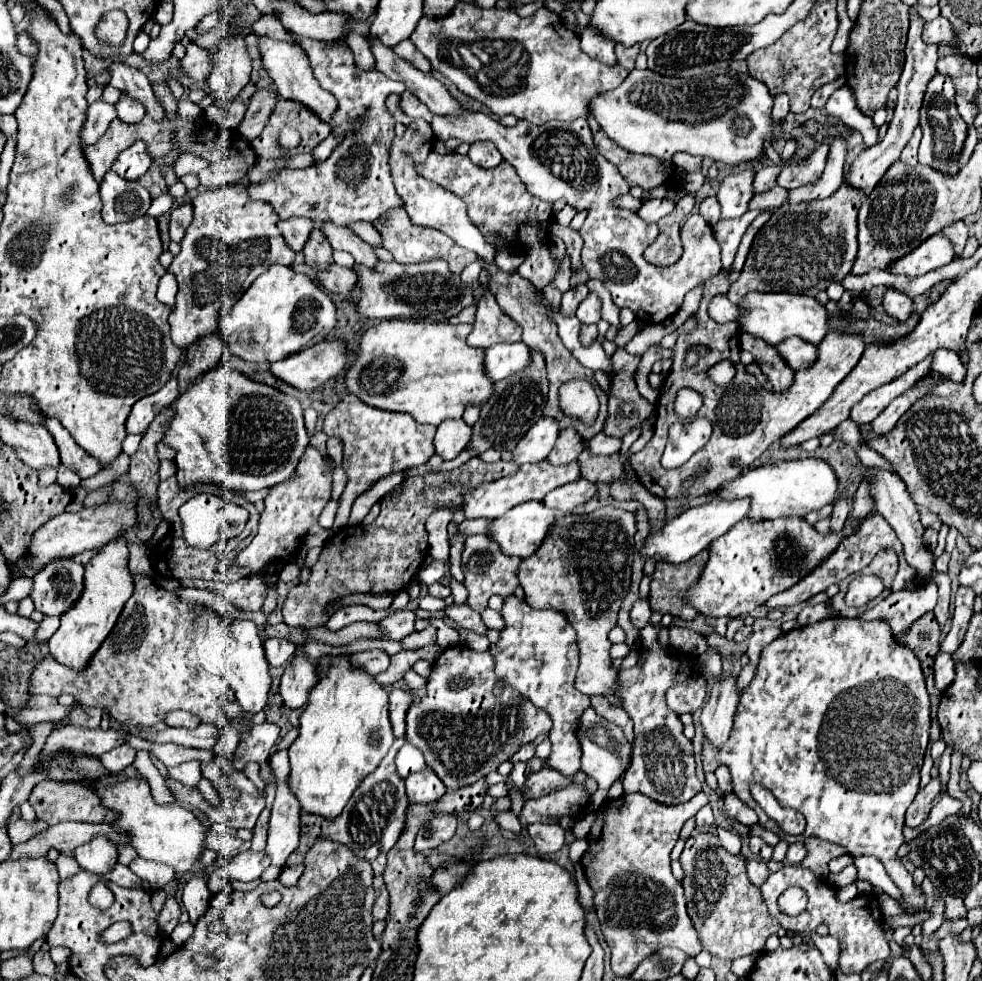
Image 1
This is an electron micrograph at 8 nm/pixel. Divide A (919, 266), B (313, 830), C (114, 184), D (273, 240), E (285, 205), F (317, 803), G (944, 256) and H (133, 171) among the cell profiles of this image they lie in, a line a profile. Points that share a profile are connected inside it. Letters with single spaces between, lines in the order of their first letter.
A G
B
C
D
E
F
H

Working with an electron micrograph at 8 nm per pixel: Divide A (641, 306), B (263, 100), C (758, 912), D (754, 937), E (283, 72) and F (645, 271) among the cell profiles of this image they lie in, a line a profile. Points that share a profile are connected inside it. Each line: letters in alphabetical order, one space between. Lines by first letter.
A F
B
C D
E

